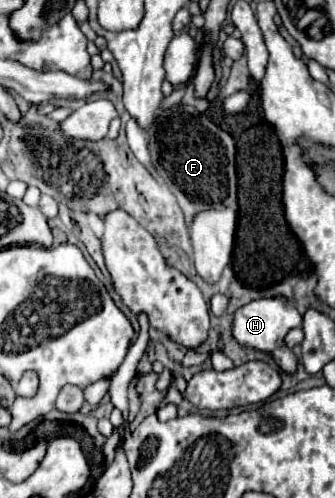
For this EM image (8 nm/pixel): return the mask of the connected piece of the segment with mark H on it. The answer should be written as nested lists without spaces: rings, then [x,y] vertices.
[[[271,297],[271,299],[257,299],[251,301],[243,307],[239,307],[233,315],[233,339],[243,345],[243,347],[251,347],[263,353],[269,353],[273,357],[273,361],[287,373],[293,373],[297,369],[297,357],[295,353],[285,345],[285,335],[299,327],[303,323],[299,311],[295,309],[295,305],[283,297]]]

